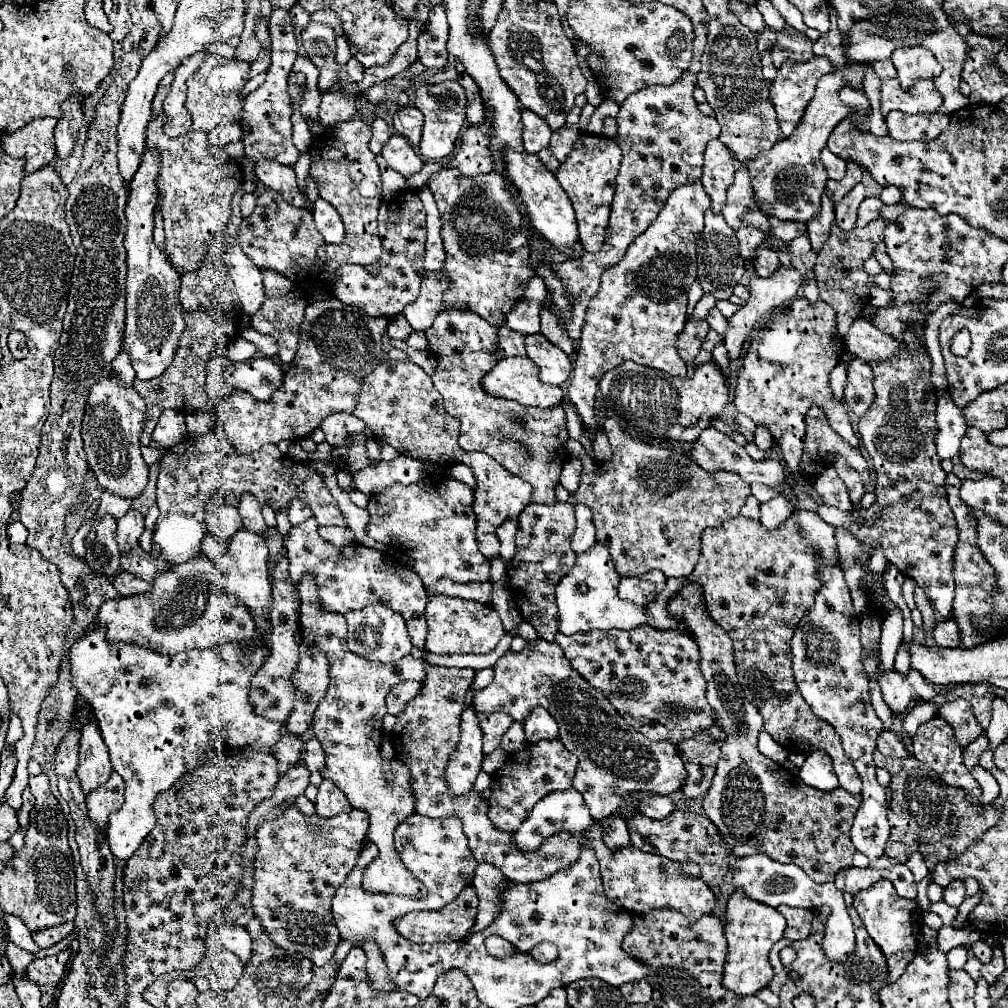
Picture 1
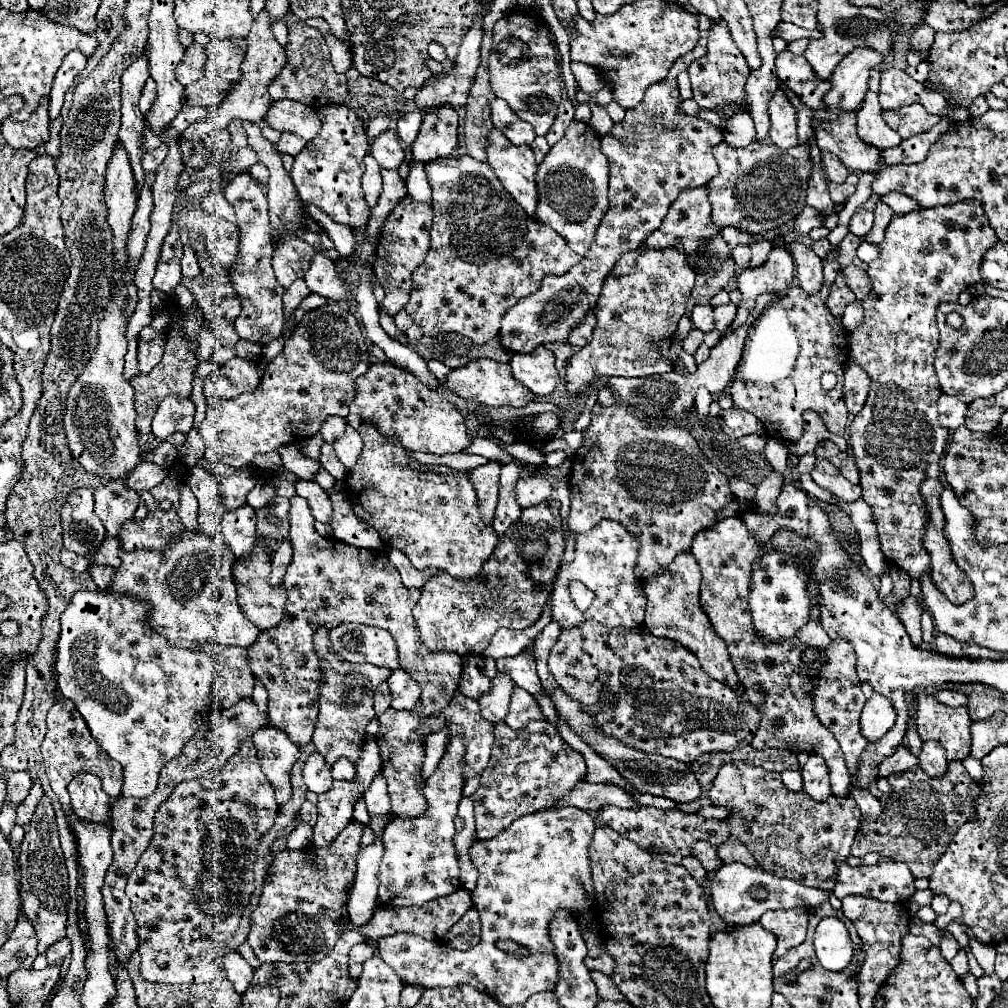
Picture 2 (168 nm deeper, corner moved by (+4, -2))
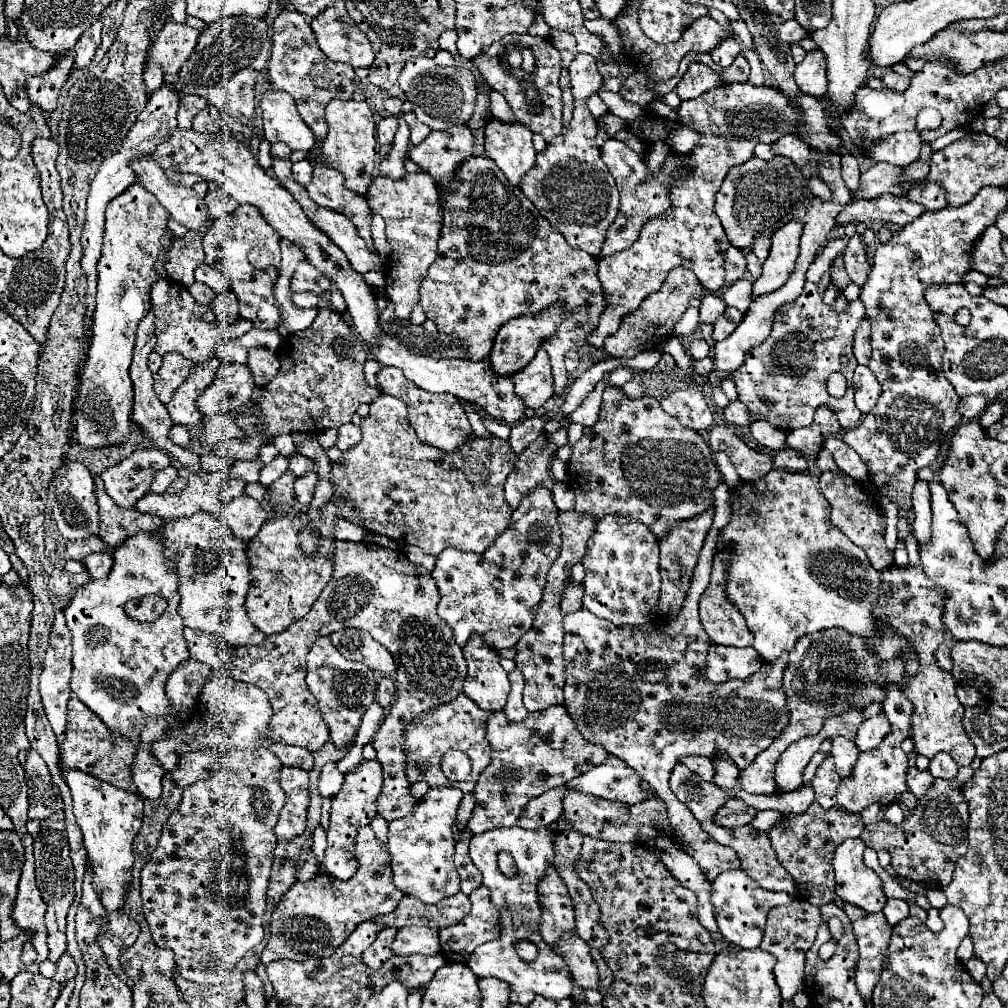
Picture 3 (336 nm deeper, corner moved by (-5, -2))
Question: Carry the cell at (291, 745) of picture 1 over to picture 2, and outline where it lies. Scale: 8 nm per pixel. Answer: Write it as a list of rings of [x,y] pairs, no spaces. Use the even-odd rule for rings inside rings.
[[[271,725],[261,727],[253,733],[253,745],[259,755],[261,769],[275,789],[277,807],[281,809],[291,797],[291,767],[299,759],[299,747],[289,741],[283,731]]]

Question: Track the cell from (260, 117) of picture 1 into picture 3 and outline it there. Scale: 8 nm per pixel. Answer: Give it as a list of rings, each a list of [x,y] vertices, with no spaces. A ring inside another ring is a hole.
[[[306,159],[298,161],[298,163],[292,165],[292,175],[294,175],[296,183],[300,183],[300,185],[306,187],[312,181],[312,165]]]

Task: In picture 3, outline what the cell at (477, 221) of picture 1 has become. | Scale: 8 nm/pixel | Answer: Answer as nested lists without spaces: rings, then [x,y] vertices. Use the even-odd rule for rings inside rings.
[[[470,157],[464,161],[444,189],[442,197],[444,225],[438,239],[438,257],[428,267],[428,273],[420,287],[420,305],[426,317],[436,323],[438,331],[466,341],[470,359],[480,361],[486,359],[492,351],[494,337],[502,323],[518,315],[538,313],[558,299],[566,301],[566,309],[576,309],[576,313],[558,327],[558,335],[544,343],[544,349],[552,361],[554,389],[558,395],[562,395],[568,383],[564,353],[586,343],[588,331],[596,327],[596,319],[600,319],[600,313],[604,311],[604,291],[596,277],[598,269],[594,257],[570,247],[562,233],[540,215],[540,211],[518,187],[512,187],[508,179],[504,179],[504,173],[488,157]]]

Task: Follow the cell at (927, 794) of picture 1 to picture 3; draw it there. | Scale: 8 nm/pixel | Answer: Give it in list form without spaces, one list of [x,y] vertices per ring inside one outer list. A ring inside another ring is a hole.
[[[960,767],[954,779],[936,779],[928,793],[918,799],[916,807],[908,811],[900,825],[878,821],[864,827],[860,839],[880,851],[886,849],[892,855],[892,867],[898,875],[916,879],[926,887],[946,887],[952,879],[954,863],[966,851],[966,827],[968,827],[968,803],[962,793],[964,783],[972,777],[972,767]]]

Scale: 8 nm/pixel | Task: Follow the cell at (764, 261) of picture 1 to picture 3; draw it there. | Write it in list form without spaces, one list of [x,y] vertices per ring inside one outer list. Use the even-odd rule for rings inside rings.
[[[758,237],[752,245],[752,253],[760,259],[760,261],[766,261],[768,253],[770,253],[770,237]]]

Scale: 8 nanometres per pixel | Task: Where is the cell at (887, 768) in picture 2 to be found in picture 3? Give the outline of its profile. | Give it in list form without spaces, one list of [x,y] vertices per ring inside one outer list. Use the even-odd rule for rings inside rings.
[[[910,765],[906,771],[906,787],[916,795],[926,795],[926,789],[932,785],[932,775],[930,771],[920,771],[918,767]]]

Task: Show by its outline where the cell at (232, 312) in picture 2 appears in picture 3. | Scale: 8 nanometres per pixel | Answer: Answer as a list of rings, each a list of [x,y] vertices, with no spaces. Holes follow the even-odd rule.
[[[228,291],[224,295],[218,295],[212,301],[212,311],[216,313],[218,321],[222,323],[236,323],[240,319],[240,311],[238,311],[238,299],[234,291]]]

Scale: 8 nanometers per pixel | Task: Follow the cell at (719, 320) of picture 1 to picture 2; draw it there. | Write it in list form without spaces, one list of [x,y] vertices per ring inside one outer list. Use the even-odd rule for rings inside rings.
[[[699,305],[691,311],[691,323],[693,327],[701,331],[711,331],[713,329],[713,307],[711,305]]]

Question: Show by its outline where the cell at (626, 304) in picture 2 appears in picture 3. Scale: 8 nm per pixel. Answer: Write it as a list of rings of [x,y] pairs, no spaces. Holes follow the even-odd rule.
[[[674,267],[666,281],[662,283],[662,287],[656,291],[656,293],[650,293],[636,311],[628,313],[618,331],[608,337],[604,341],[604,353],[608,359],[612,357],[624,357],[624,359],[630,359],[642,351],[654,351],[658,349],[660,345],[664,345],[670,337],[672,337],[672,329],[674,325],[682,319],[684,311],[690,307],[690,299],[700,299],[706,295],[706,289],[700,285],[700,281],[696,279],[696,275],[692,271],[688,271],[686,267]]]

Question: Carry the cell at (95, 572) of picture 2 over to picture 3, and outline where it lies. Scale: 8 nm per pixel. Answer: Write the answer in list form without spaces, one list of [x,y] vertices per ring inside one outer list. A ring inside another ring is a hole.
[[[92,553],[84,559],[84,567],[92,575],[92,579],[104,579],[104,575],[112,571],[112,563],[114,559],[108,553]]]

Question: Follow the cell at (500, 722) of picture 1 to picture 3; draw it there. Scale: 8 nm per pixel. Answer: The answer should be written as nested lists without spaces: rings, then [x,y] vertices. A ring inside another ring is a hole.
[[[460,693],[452,703],[446,703],[446,705],[440,705],[440,707],[434,707],[432,711],[424,713],[424,715],[418,715],[418,719],[414,719],[410,725],[408,725],[408,735],[406,735],[406,741],[404,741],[404,751],[408,755],[408,767],[406,767],[406,775],[410,779],[410,783],[416,783],[420,779],[428,781],[430,787],[436,787],[436,785],[450,785],[450,787],[458,787],[462,789],[464,793],[470,793],[474,791],[476,787],[476,781],[480,777],[480,773],[488,767],[490,759],[492,759],[492,749],[490,749],[490,743],[486,739],[486,721],[488,721],[490,713],[488,711],[482,711],[476,703],[472,703],[472,699],[464,693]],[[450,749],[458,749],[458,751],[464,751],[470,761],[472,761],[472,773],[468,775],[468,779],[464,781],[452,781],[448,779],[442,769],[440,769],[440,763],[442,763],[442,757],[446,751]],[[418,761],[426,761],[428,763],[428,769],[426,771],[420,771],[416,765]]]

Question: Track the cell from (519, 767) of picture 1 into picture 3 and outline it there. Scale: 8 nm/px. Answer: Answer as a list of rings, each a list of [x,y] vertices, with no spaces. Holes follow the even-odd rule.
[[[562,705],[530,713],[528,719],[520,723],[508,721],[502,711],[490,713],[488,741],[492,741],[492,763],[476,783],[476,805],[468,821],[474,835],[496,827],[514,827],[530,799],[566,785],[576,775],[590,771],[608,757],[604,747],[592,745],[580,735],[576,723]]]

